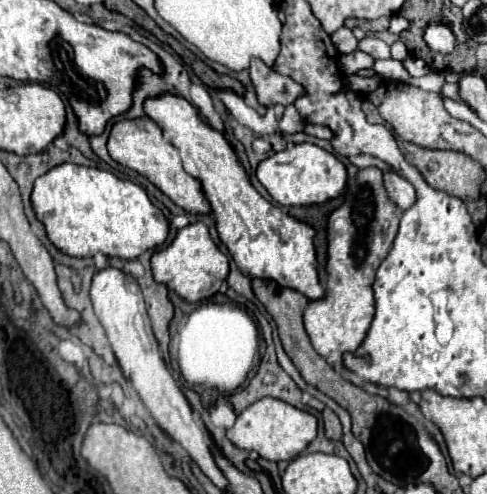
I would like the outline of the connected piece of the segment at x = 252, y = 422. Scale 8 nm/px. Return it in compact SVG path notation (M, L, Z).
M264 397L250 407L246 407L238 417L236 423L226 431L226 437L240 449L256 451L262 459L268 461L290 461L300 455L306 445L316 437L318 421L314 415L300 411L284 401Z

